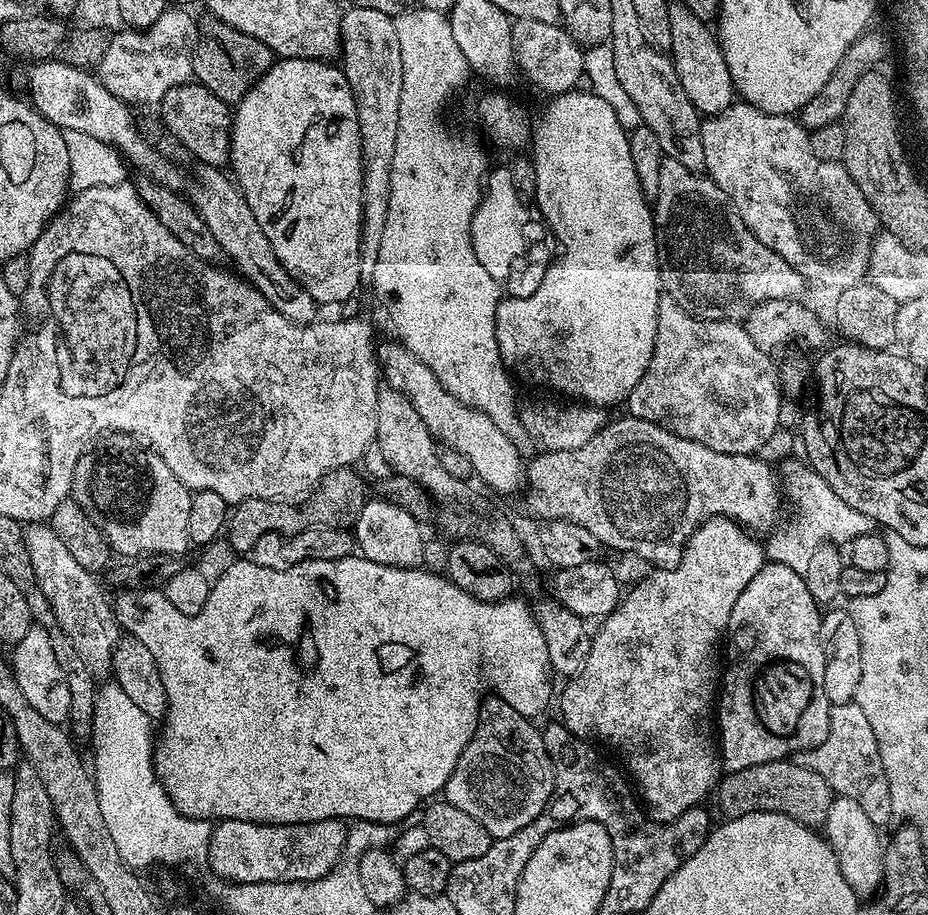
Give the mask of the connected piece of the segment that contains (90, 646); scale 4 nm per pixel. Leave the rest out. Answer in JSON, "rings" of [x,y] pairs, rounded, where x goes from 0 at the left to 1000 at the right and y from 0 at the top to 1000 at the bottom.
{"rings":[[[51,572],[27,576],[26,591],[32,605],[32,619],[37,619],[37,632],[45,649],[50,649],[65,687],[75,697],[80,710],[84,710],[100,736],[108,741],[115,740],[125,704],[131,697],[131,687],[125,680],[122,661],[112,652],[111,640],[103,635],[107,633],[77,608],[75,601],[71,601],[67,593],[67,588],[63,588],[63,584],[58,584]]]}

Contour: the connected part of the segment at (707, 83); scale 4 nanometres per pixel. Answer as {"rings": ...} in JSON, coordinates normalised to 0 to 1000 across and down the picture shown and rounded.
{"rings":[[[724,2],[720,5],[722,15],[722,42],[724,51],[722,64],[728,73],[731,90],[735,90],[735,98],[739,98],[739,107],[744,107],[750,121],[760,128],[772,127],[782,120],[791,111],[791,97],[787,77],[782,72],[782,63],[776,54],[775,43],[769,38],[760,23],[748,20],[744,11],[735,2]]]}

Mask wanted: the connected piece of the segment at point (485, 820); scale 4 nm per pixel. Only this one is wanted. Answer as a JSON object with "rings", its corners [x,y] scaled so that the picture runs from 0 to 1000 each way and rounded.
{"rings":[[[538,763],[520,766],[520,781],[516,784],[513,800],[506,807],[502,820],[498,820],[498,828],[494,828],[494,837],[489,837],[489,846],[481,855],[476,870],[480,875],[494,885],[502,885],[506,894],[519,898],[519,903],[531,916],[540,918],[558,907],[563,903],[571,903],[575,894],[588,887],[596,873],[598,859],[598,842],[595,839],[593,824],[585,814],[583,797],[577,796],[570,784],[558,780],[554,772]]]}

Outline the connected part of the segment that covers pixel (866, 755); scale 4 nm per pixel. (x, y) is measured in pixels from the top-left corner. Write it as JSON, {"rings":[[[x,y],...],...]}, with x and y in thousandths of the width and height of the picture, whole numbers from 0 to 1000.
{"rings":[[[921,767],[917,769],[895,770],[892,779],[894,798],[890,807],[880,817],[871,822],[859,822],[857,834],[866,836],[897,858],[900,869],[920,872],[925,881],[929,881],[929,890],[938,899],[953,903],[957,895],[962,895],[963,889],[959,877],[959,859],[950,837],[950,828],[946,820],[946,807],[942,807],[942,797],[929,772]]]}

